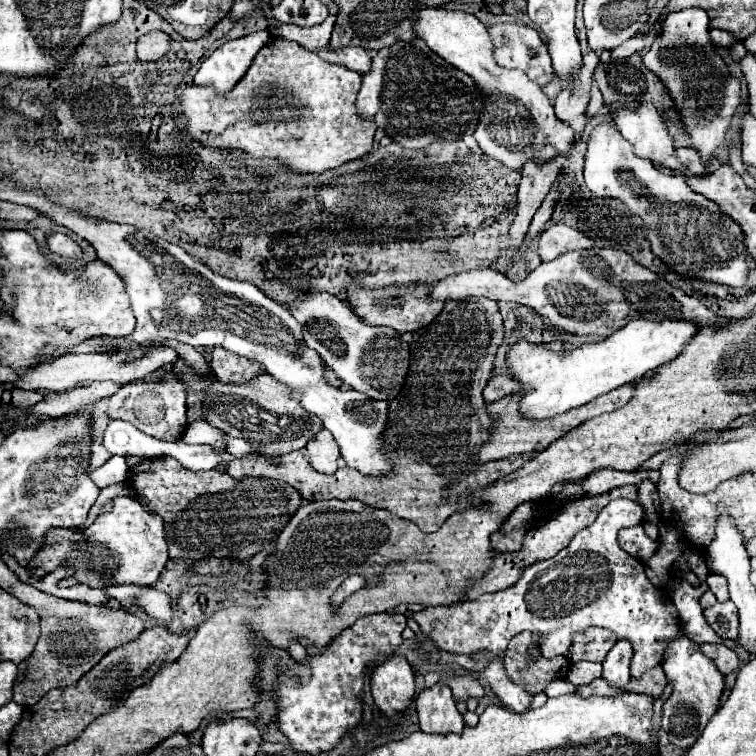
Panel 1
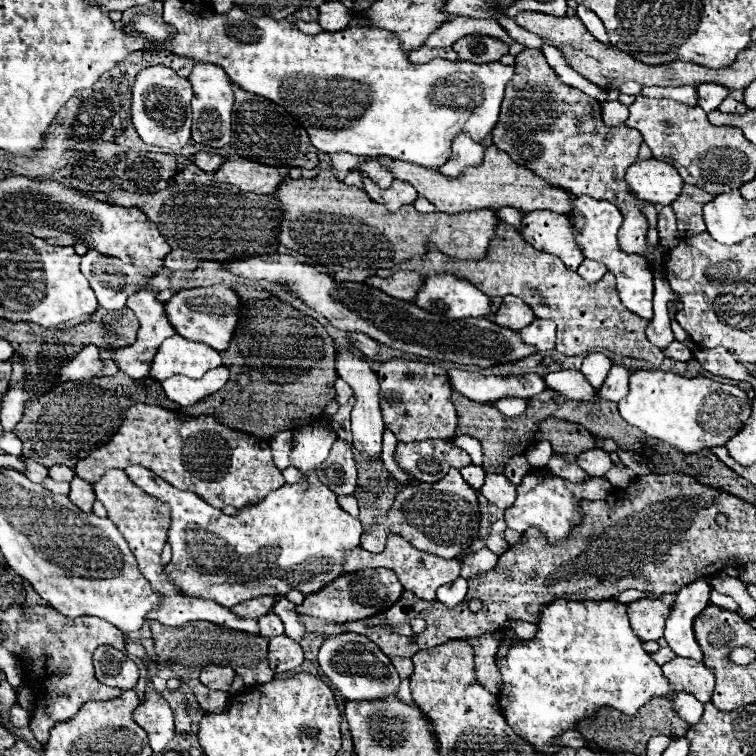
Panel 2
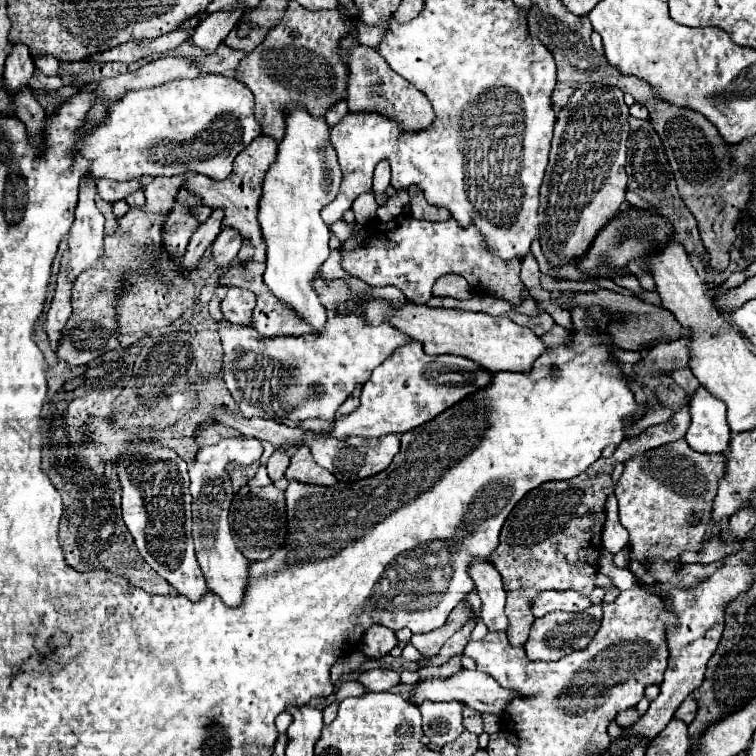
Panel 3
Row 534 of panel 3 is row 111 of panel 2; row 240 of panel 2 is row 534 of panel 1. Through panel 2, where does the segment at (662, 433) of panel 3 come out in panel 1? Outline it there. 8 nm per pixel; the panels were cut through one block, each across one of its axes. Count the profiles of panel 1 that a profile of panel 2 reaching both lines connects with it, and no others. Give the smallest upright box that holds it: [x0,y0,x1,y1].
[618,524,660,562]

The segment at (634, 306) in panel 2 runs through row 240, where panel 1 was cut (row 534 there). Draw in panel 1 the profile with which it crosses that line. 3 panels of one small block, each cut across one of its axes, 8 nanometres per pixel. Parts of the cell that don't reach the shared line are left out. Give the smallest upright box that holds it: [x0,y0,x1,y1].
[414,498,680,712]

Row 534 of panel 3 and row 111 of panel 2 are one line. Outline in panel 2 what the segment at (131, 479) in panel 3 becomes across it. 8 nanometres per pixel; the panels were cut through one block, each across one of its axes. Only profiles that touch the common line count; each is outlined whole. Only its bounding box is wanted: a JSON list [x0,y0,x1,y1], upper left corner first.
[132,66,192,150]

